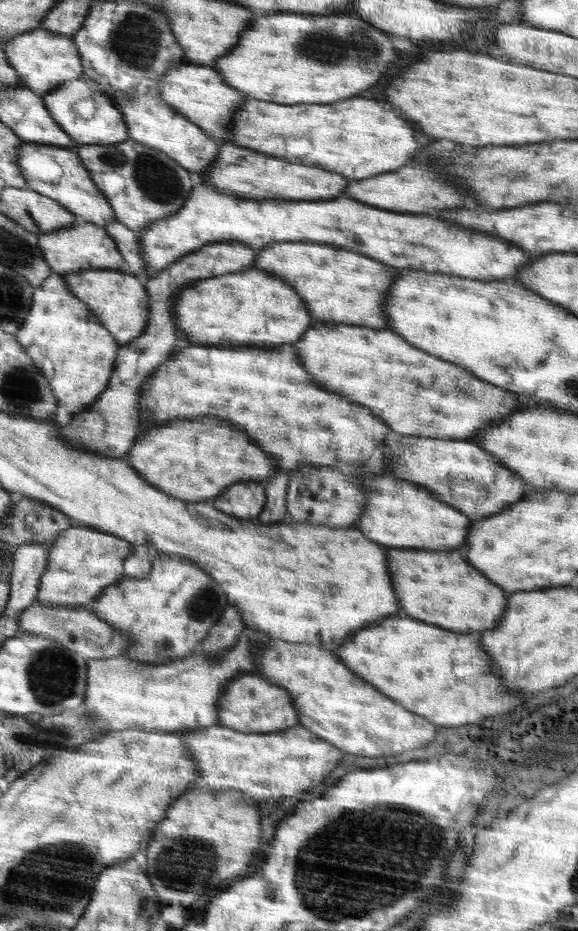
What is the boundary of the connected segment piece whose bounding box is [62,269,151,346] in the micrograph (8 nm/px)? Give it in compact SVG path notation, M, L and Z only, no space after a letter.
M91 269L76 273L62 274L69 283L71 292L89 305L98 320L116 337L120 346L137 339L145 332L150 318L150 302L146 288L132 276L120 270Z

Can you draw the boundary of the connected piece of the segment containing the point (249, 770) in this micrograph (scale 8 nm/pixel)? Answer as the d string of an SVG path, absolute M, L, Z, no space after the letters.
M226 726L180 730L177 736L188 746L196 761L199 778L213 791L238 789L246 800L305 797L304 792L318 786L342 760L344 751L318 737L304 726L276 733L243 733Z

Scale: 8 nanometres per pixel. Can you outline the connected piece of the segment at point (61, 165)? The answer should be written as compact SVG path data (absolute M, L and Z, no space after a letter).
M24 143L18 152L17 161L30 189L57 200L58 204L69 209L80 221L102 225L104 228L106 224L116 222L113 205L108 203L102 190L96 187L76 150L41 143Z

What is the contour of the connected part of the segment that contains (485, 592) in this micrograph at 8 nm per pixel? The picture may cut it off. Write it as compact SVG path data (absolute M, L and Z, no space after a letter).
M388 550L388 564L392 582L396 584L394 592L398 594L402 604L402 612L416 620L424 620L452 632L469 634L468 630L478 632L494 628L506 610L508 598L504 590L492 584L482 572L474 570L474 566L468 564L466 556L462 558L460 550L450 550L448 554L430 554L428 550Z

